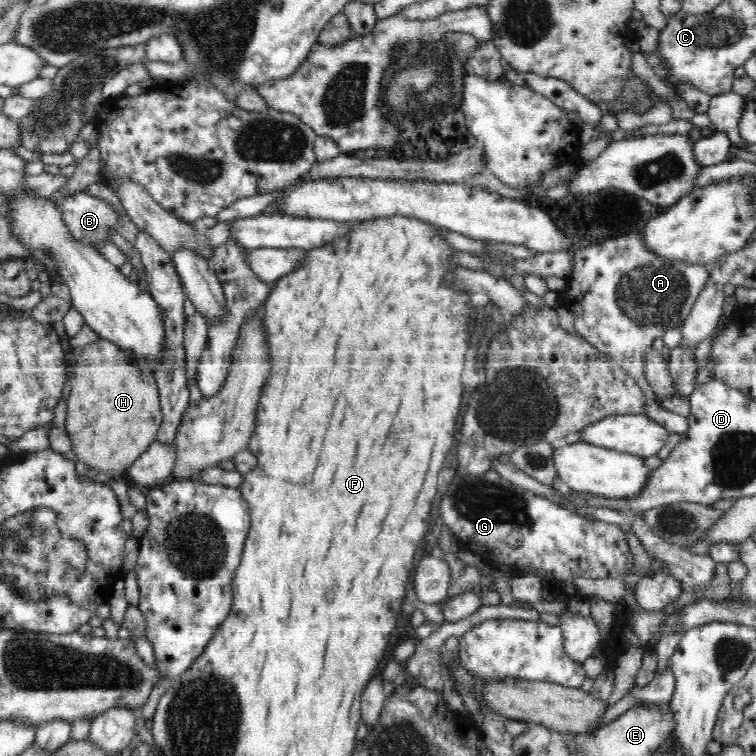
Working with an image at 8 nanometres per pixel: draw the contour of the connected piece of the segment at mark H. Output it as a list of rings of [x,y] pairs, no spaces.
[[[100,338],[95,344],[82,347],[74,378],[67,399],[67,418],[62,424],[72,440],[72,452],[82,464],[96,468],[110,478],[122,478],[122,474],[149,450],[152,442],[156,441],[157,432],[164,418],[154,372],[134,365],[132,354]]]

